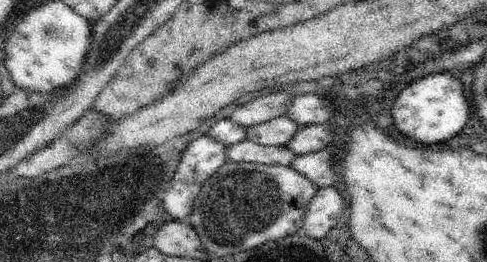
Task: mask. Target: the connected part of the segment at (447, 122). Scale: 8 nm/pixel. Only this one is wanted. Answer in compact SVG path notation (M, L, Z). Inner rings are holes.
M437 73L427 75L407 84L393 100L391 119L399 133L409 139L417 137L417 143L433 145L445 143L455 137L469 119L469 103L463 95L463 83L458 73Z

